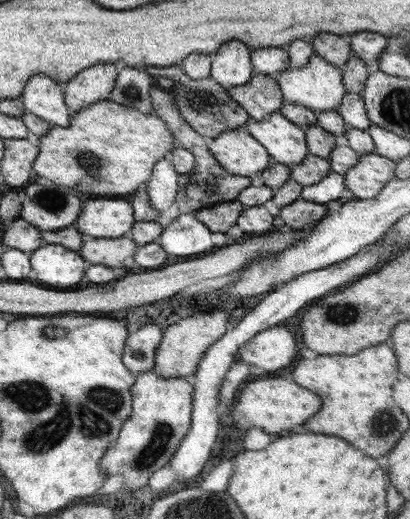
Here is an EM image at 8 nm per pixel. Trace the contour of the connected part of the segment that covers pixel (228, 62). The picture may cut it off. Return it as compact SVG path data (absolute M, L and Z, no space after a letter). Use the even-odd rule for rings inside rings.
M226 43L218 53L212 54L211 78L226 89L250 82L254 77L254 64L250 63L250 56L250 49L244 43Z

